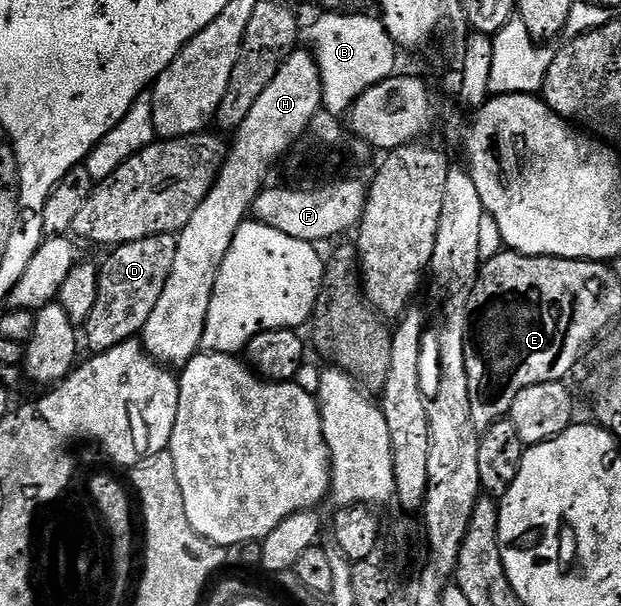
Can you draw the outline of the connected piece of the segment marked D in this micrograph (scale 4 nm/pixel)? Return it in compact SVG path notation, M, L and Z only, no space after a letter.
M173 233L149 235L145 239L137 239L133 243L116 245L110 250L107 262L99 265L99 282L97 283L97 303L89 314L85 326L85 345L91 348L92 354L104 353L126 341L136 340L142 334L145 323L149 323L149 315L161 299L161 291L165 291L165 283L169 283L169 274L173 271L173 263L177 260L178 236Z

